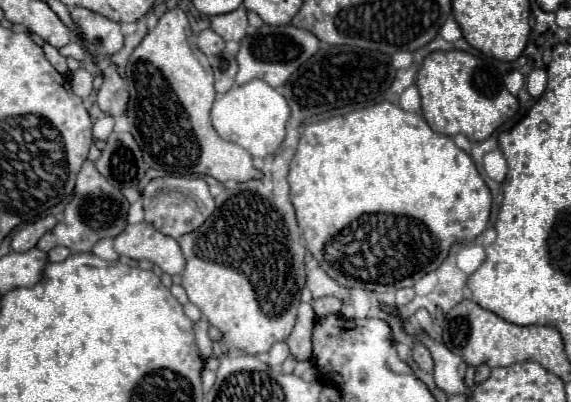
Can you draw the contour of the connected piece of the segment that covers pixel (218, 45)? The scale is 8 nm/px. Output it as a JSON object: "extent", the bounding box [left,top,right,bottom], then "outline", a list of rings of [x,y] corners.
{"extent":[197,28,225,56],"outline":[[[211,28],[203,30],[199,36],[197,36],[197,46],[203,54],[207,56],[215,56],[215,54],[221,54],[223,48],[225,48],[225,42],[219,34],[215,34]]]}

